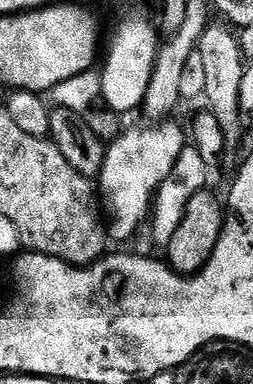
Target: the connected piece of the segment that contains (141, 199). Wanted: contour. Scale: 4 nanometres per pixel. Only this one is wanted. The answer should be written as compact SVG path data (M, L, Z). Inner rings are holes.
M174 119L147 126L147 129L127 128L116 140L109 142L106 150L100 174L100 197L108 210L109 220L110 217L114 220L108 225L108 233L113 240L115 237L118 241L126 241L142 224L142 228L147 224L155 193L164 179L168 179L168 171L172 171L176 159L180 159L180 151L188 145L187 130L183 126L181 129Z

